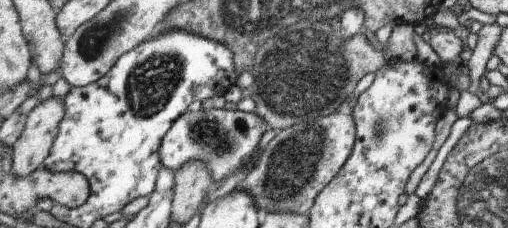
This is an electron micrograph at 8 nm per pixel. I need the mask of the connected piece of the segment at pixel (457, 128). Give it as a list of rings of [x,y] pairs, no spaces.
[[[467,115],[467,117],[463,117],[463,119],[457,119],[457,121],[453,123],[449,137],[447,137],[447,139],[445,139],[445,143],[439,147],[439,151],[437,151],[437,155],[435,155],[433,163],[429,165],[429,169],[425,171],[425,175],[421,177],[421,181],[419,181],[417,189],[415,189],[415,195],[417,195],[419,199],[423,199],[423,201],[425,201],[425,197],[431,193],[431,189],[433,189],[433,185],[435,185],[435,181],[437,181],[437,175],[439,175],[439,171],[441,171],[443,163],[445,163],[445,159],[449,157],[451,149],[457,145],[459,137],[461,137],[461,135],[463,135],[471,125],[473,125],[473,121],[471,121],[471,117],[469,117],[469,115]]]

